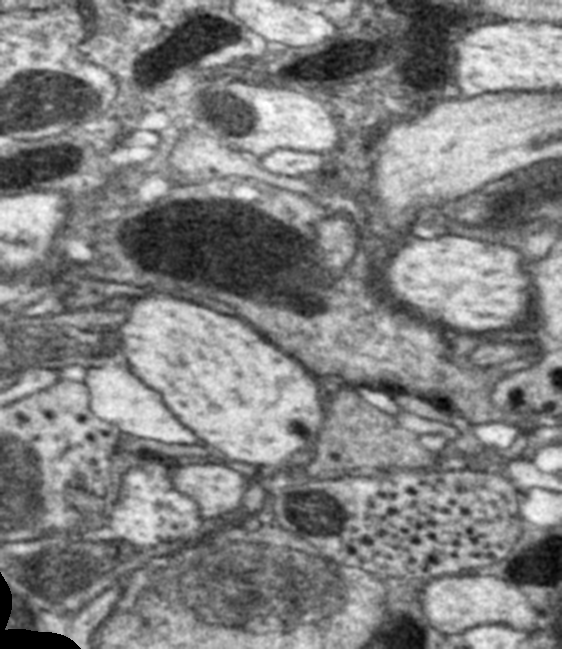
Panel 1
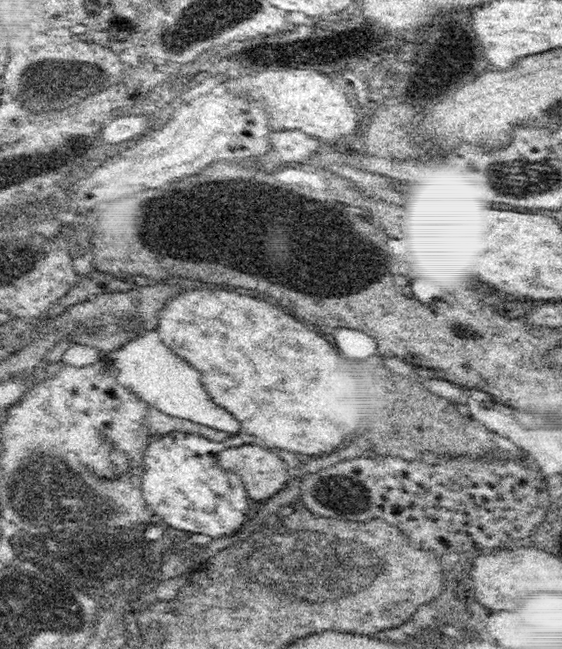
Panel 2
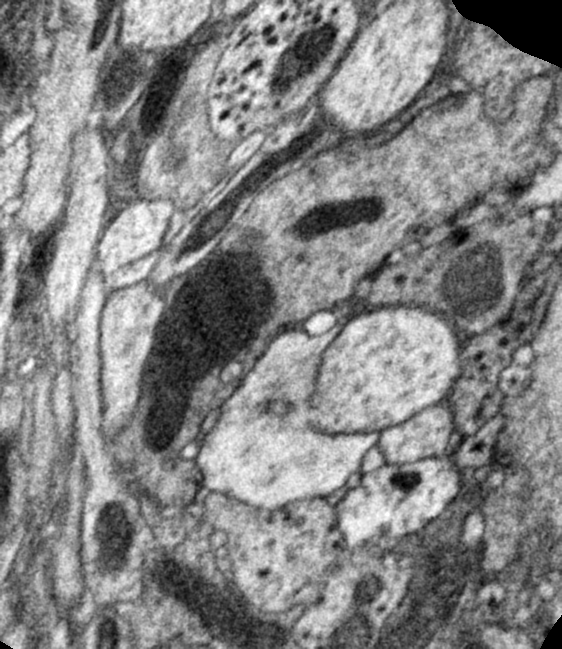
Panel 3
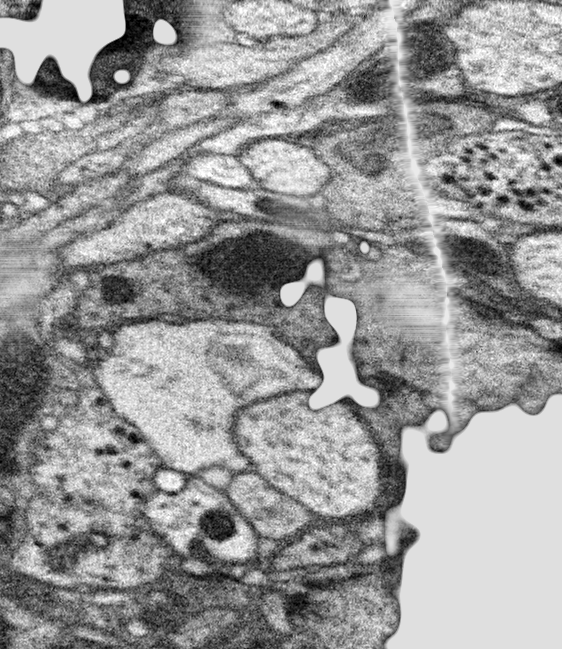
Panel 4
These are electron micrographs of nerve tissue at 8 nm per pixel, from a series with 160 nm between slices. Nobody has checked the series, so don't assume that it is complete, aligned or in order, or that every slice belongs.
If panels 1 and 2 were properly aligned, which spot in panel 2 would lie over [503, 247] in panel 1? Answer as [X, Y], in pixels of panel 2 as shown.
[525, 217]

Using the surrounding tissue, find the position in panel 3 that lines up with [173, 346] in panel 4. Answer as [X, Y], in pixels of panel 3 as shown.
[236, 425]

